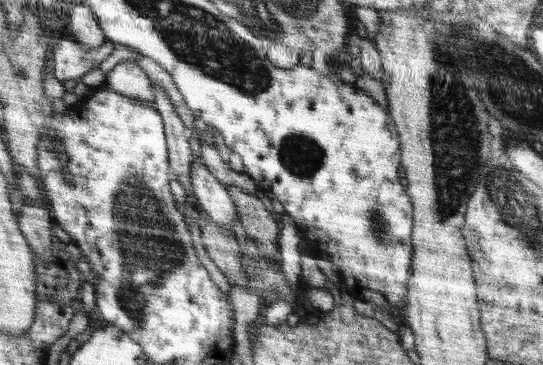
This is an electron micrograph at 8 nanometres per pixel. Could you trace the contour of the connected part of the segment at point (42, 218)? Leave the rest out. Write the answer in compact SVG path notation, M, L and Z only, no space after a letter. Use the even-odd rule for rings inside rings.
M28 201L19 209L18 217L18 226L21 227L22 234L30 243L34 254L48 265L53 263L55 259L51 244L54 235L52 232L54 222L46 207L36 207L34 203Z

